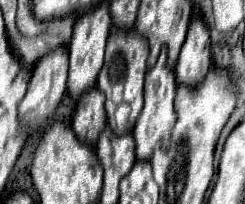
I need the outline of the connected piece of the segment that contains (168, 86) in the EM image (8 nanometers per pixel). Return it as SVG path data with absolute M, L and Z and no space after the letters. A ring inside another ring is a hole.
M162 47L156 65L146 73L146 81L144 81L144 107L142 107L142 113L138 115L134 131L132 131L134 141L136 141L136 159L138 161L144 161L144 159L152 157L152 151L154 151L154 147L158 143L162 143L162 147L168 147L170 131L172 131L172 127L176 123L174 93L176 93L176 75L174 75L174 69L168 65L166 47Z

